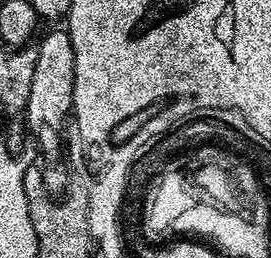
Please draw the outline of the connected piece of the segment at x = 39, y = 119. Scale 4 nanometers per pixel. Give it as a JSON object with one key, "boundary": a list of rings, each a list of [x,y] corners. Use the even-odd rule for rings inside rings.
{"boundary":[[[67,31],[48,32],[39,37],[40,44],[35,45],[34,82],[30,82],[30,98],[26,115],[28,128],[44,155],[43,163],[56,164],[60,160],[60,131],[64,128],[64,119],[69,119],[74,98],[74,46]]]}

